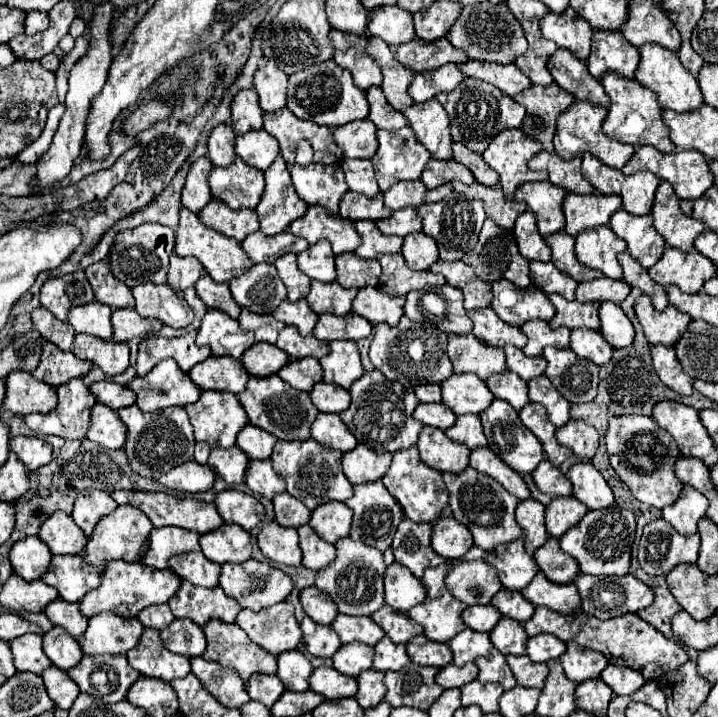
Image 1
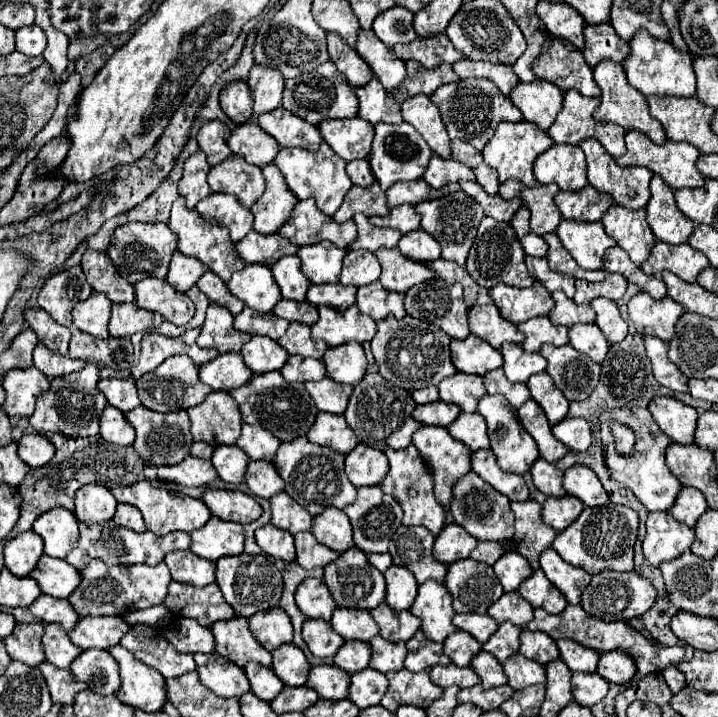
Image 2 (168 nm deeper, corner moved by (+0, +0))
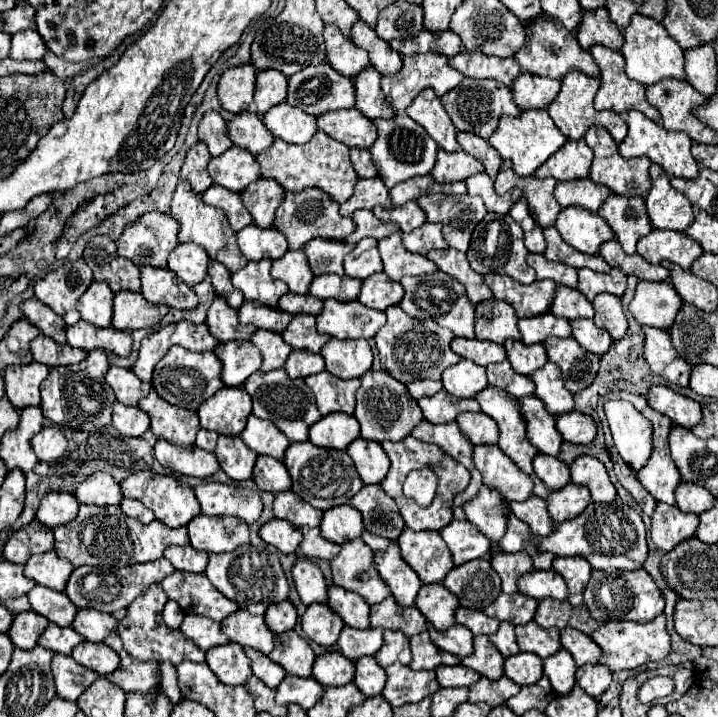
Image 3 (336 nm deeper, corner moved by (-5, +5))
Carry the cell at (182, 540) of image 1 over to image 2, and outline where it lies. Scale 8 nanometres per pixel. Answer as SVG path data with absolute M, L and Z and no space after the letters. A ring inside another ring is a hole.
M107 521L107 523L99 523L99 525L93 525L93 527L87 527L87 525L79 525L79 543L75 549L71 549L71 553L67 555L67 561L77 567L77 569L83 569L91 559L101 559L105 561L107 565L137 565L137 563L145 563L145 565L157 565L163 561L163 557L169 553L169 551L175 551L175 549L189 549L191 547L191 537L189 533L185 531L175 531L175 533L169 533L169 535L155 535L151 531L145 531L145 533L135 533L131 529L125 529L125 527L117 527L113 525L113 521Z

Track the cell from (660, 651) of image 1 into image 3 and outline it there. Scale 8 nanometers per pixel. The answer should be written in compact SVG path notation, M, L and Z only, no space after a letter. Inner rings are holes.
M544 598L538 602L534 622L542 628L552 628L556 626L558 630L564 628L576 628L584 634L592 634L600 622L596 622L584 606L572 606L568 600L554 600L554 598Z

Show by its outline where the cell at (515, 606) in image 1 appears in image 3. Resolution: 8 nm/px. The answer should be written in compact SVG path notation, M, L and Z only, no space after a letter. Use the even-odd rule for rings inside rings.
M520 592L516 594L500 594L484 612L500 622L510 622L510 624L526 624L532 620L536 612L538 602L530 596L524 596Z

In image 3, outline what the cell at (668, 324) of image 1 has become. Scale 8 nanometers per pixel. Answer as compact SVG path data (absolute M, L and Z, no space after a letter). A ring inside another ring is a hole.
M640 280L630 302L630 312L640 326L654 326L668 330L682 306L682 298L676 294L670 282Z

